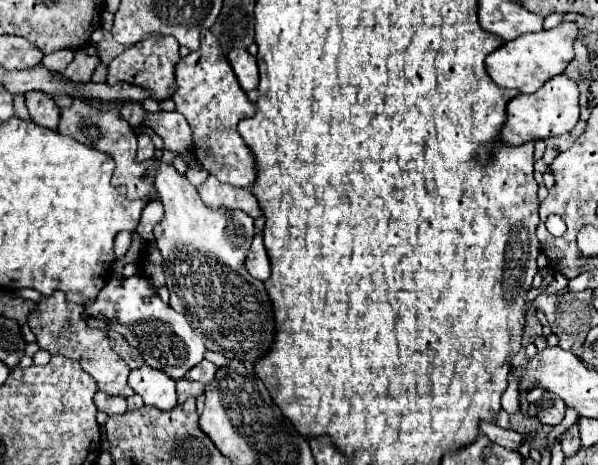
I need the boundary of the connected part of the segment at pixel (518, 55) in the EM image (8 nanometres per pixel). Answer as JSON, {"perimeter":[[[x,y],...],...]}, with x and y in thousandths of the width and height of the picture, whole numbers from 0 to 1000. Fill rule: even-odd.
{"perimeter":[[[936,49],[926,62],[916,67],[900,67],[900,71],[883,71],[873,75],[853,92],[839,92],[826,114],[819,114],[813,123],[813,153],[823,166],[826,178],[833,178],[836,187],[849,187],[849,191],[866,191],[870,200],[893,200],[900,196],[916,170],[923,170],[926,161],[936,161],[946,140],[960,127],[960,84],[967,75],[967,58],[963,49]]]}

